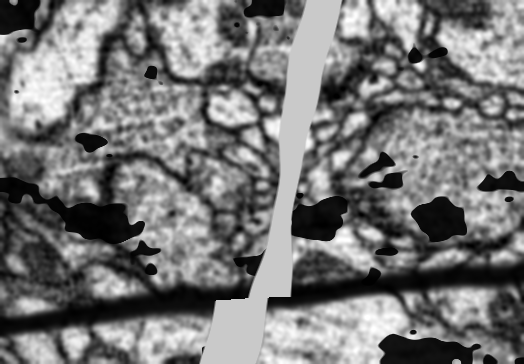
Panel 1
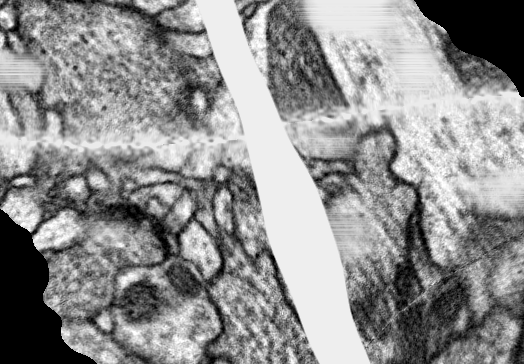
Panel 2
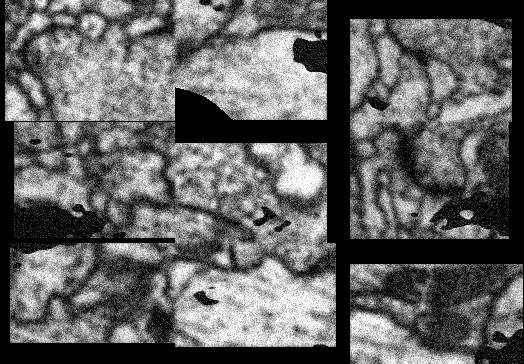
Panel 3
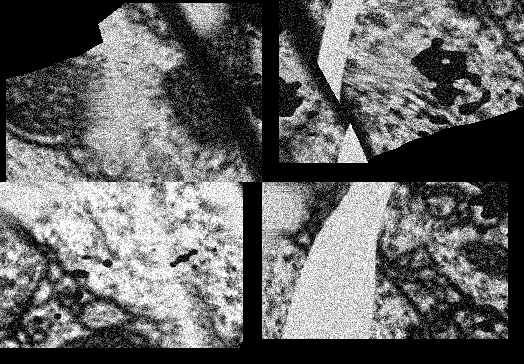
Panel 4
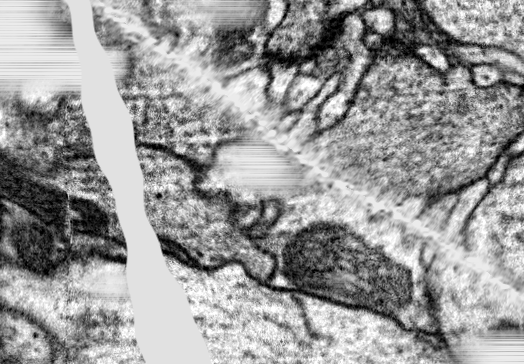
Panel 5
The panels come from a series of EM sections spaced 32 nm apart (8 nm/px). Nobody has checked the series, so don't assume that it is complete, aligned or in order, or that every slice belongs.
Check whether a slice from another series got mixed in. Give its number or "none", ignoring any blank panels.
4

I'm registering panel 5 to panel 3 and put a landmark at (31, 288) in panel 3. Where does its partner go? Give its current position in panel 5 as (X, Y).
(200, 32)

